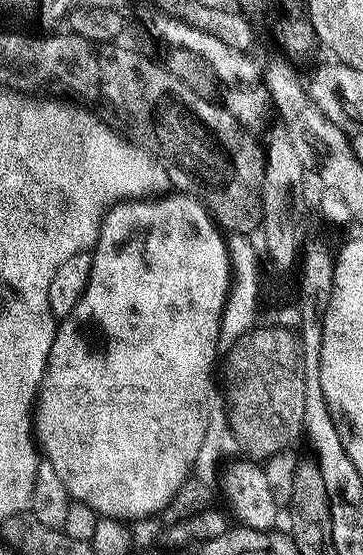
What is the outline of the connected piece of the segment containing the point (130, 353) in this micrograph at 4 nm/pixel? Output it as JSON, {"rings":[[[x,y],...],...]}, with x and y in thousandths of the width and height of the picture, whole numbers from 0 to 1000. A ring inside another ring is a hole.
{"rings":[[[488,344],[427,353],[421,359],[333,359],[287,387],[270,418],[270,436],[253,450],[253,495],[242,517],[220,532],[220,546],[157,587],[143,632],[132,640],[127,674],[116,685],[99,732],[99,793],[113,814],[154,841],[176,863],[196,897],[242,905],[275,926],[328,935],[377,935],[444,926],[446,915],[496,885],[540,840],[551,798],[592,757],[590,728],[606,723],[606,694],[590,688],[590,656],[603,656],[612,564],[639,526],[639,479],[625,429],[595,393],[543,355]]]}

